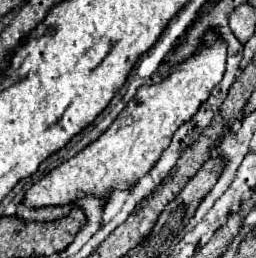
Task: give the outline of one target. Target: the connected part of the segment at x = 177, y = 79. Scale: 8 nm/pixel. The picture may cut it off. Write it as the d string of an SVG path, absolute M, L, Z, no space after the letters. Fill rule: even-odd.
M208 33L196 55L180 63L162 83L140 87L128 107L94 143L34 183L26 191L22 203L26 207L52 207L78 201L86 195L106 201L114 191L128 191L136 187L140 177L144 177L152 165L156 165L160 153L170 145L174 131L198 113L200 105L222 81L226 69L224 47L224 41L216 33Z

